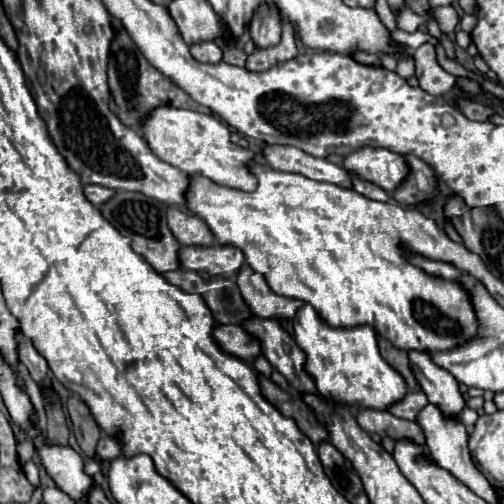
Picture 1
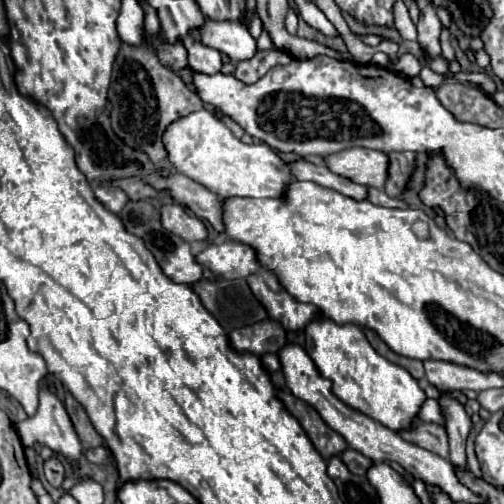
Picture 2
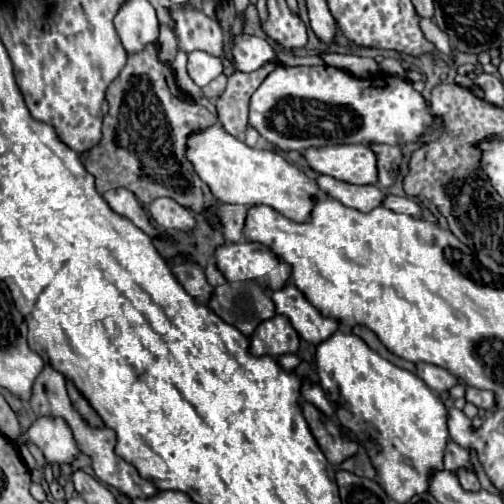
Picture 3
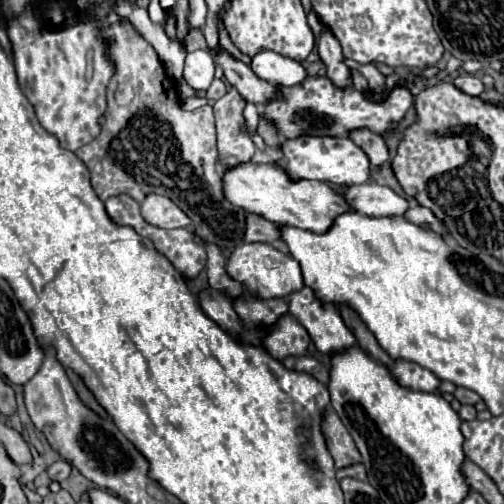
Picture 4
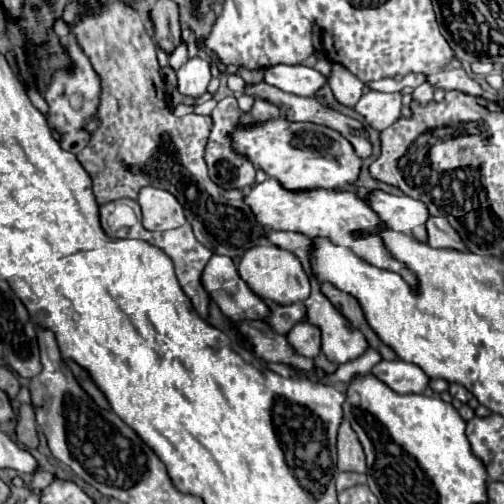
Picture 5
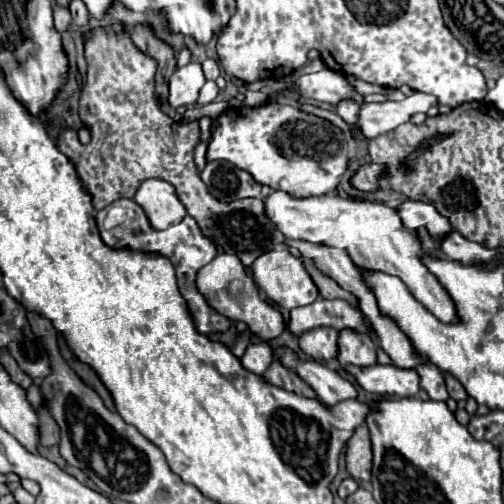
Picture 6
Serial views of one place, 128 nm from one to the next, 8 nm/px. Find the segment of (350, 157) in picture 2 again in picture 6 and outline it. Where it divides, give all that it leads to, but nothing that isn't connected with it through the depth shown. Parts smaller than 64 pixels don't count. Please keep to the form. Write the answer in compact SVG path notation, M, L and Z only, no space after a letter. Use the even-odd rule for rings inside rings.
M264 104L258 108L236 108L214 122L208 160L228 160L248 170L256 182L296 198L332 192L348 168L348 142L340 128L318 116L300 112L296 106Z

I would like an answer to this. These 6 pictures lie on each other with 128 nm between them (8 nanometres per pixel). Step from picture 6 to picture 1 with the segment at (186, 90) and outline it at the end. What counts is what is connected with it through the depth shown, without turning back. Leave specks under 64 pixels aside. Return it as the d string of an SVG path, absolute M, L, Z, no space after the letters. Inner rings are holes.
M198 42L190 46L190 54L198 60L198 62L210 62L216 64L222 60L222 48L216 42Z

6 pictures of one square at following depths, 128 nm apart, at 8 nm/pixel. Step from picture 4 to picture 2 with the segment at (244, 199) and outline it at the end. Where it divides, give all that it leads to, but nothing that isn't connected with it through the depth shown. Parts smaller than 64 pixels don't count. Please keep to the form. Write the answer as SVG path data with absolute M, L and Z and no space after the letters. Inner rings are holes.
M208 110L192 112L188 116L180 116L178 120L174 120L164 130L162 144L168 152L168 162L178 172L206 186L210 192L218 194L220 198L280 196L280 192L284 192L284 184L292 180L292 176L288 176L286 162L280 160L270 146L240 142L230 132L230 128L226 128Z

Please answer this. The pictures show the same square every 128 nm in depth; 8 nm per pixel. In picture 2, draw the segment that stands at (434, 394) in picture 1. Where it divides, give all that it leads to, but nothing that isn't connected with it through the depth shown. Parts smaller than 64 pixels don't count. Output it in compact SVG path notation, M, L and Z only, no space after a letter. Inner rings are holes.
M440 390L438 404L444 414L444 428L448 434L448 444L450 444L450 462L454 466L466 466L466 454L464 454L464 444L468 438L468 432L472 428L472 420L464 410L464 404L460 404L456 398L450 396L450 392Z

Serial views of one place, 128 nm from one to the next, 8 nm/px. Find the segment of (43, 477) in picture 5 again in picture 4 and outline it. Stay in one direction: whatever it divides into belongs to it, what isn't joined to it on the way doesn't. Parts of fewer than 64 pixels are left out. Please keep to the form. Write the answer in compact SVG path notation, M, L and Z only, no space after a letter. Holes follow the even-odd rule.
M58 460L48 468L48 474L52 480L62 482L64 478L68 478L68 474L72 472L72 462L70 460Z

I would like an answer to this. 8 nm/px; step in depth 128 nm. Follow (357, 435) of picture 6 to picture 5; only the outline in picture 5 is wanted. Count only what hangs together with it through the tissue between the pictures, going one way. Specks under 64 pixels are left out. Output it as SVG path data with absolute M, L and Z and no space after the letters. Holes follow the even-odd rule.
M342 420L338 428L338 470L348 472L366 472L366 460L364 450L360 448L360 442L356 440L356 434L352 432L348 420Z

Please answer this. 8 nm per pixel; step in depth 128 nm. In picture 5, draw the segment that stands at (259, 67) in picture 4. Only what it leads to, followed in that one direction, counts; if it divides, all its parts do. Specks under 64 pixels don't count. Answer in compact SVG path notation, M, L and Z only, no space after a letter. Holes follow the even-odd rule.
M274 64L264 68L264 82L296 96L314 96L326 82L326 76L302 64Z

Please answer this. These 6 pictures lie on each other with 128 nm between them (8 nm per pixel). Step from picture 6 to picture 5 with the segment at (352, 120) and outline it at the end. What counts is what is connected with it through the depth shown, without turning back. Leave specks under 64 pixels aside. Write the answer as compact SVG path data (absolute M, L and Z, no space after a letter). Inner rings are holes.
M332 64L330 76L328 76L328 84L336 96L336 100L342 106L354 108L356 100L360 100L366 84L362 80L358 80L346 66L342 64Z

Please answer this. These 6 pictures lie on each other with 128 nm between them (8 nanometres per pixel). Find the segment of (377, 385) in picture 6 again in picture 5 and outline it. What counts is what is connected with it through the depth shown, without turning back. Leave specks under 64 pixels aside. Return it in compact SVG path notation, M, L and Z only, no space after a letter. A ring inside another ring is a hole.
M380 360L372 372L376 372L376 376L380 376L380 380L384 380L392 390L400 392L400 394L420 394L428 388L430 378L426 376L426 372L412 364L412 362L404 362L404 360Z

